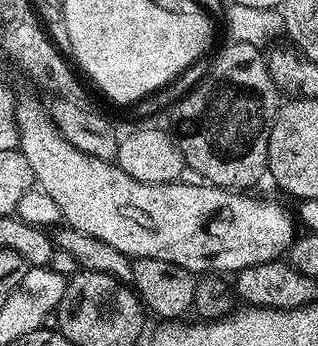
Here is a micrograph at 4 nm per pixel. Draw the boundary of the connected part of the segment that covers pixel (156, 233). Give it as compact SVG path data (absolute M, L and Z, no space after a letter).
M27 108L24 112L22 109L18 149L29 160L35 184L45 195L53 198L53 202L57 202L57 210L66 227L76 228L81 234L89 234L93 238L101 238L109 242L109 246L121 250L121 254L132 258L144 256L171 260L177 266L185 266L185 270L196 274L234 274L249 266L280 259L297 236L293 216L291 221L285 209L267 200L257 200L251 196L253 194L216 188L214 184L206 182L201 186L180 182L150 184L129 178L129 174L125 174L118 163L93 158L93 154L77 150L77 146L73 146L61 135L44 109L43 112L39 108Z

